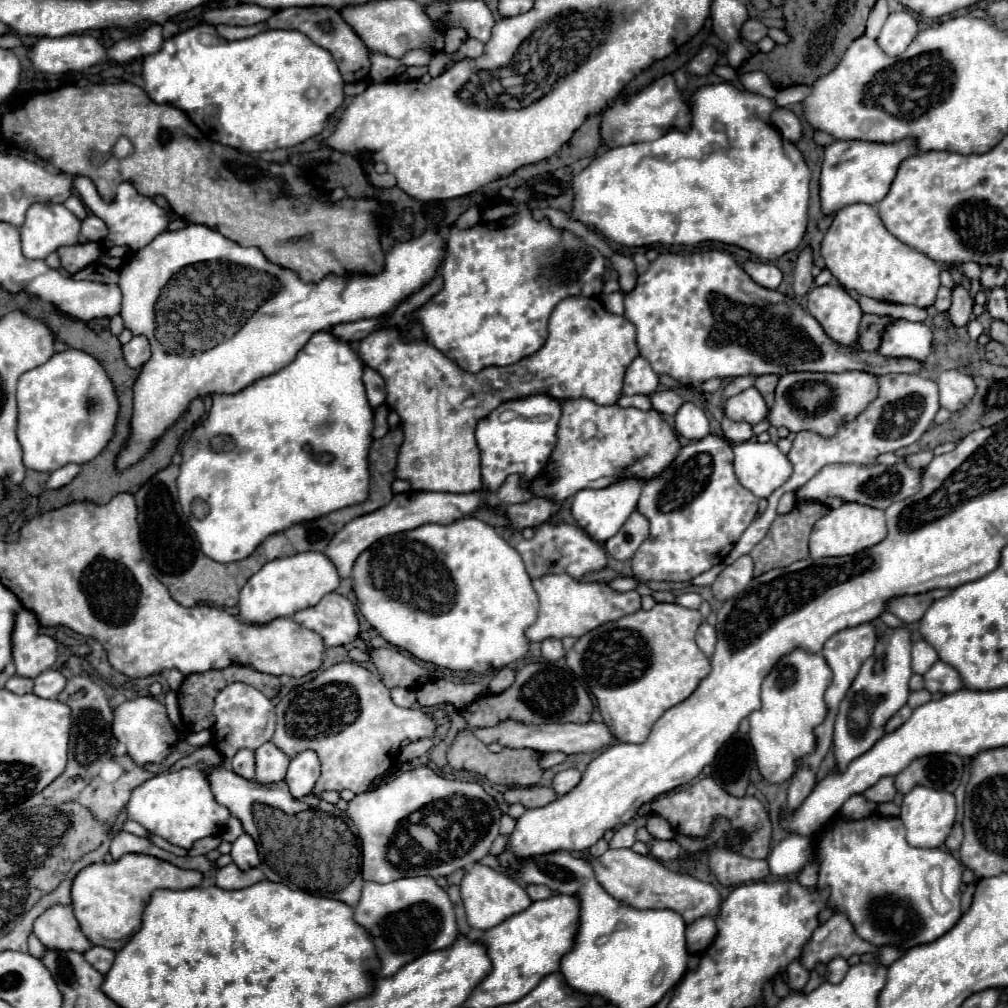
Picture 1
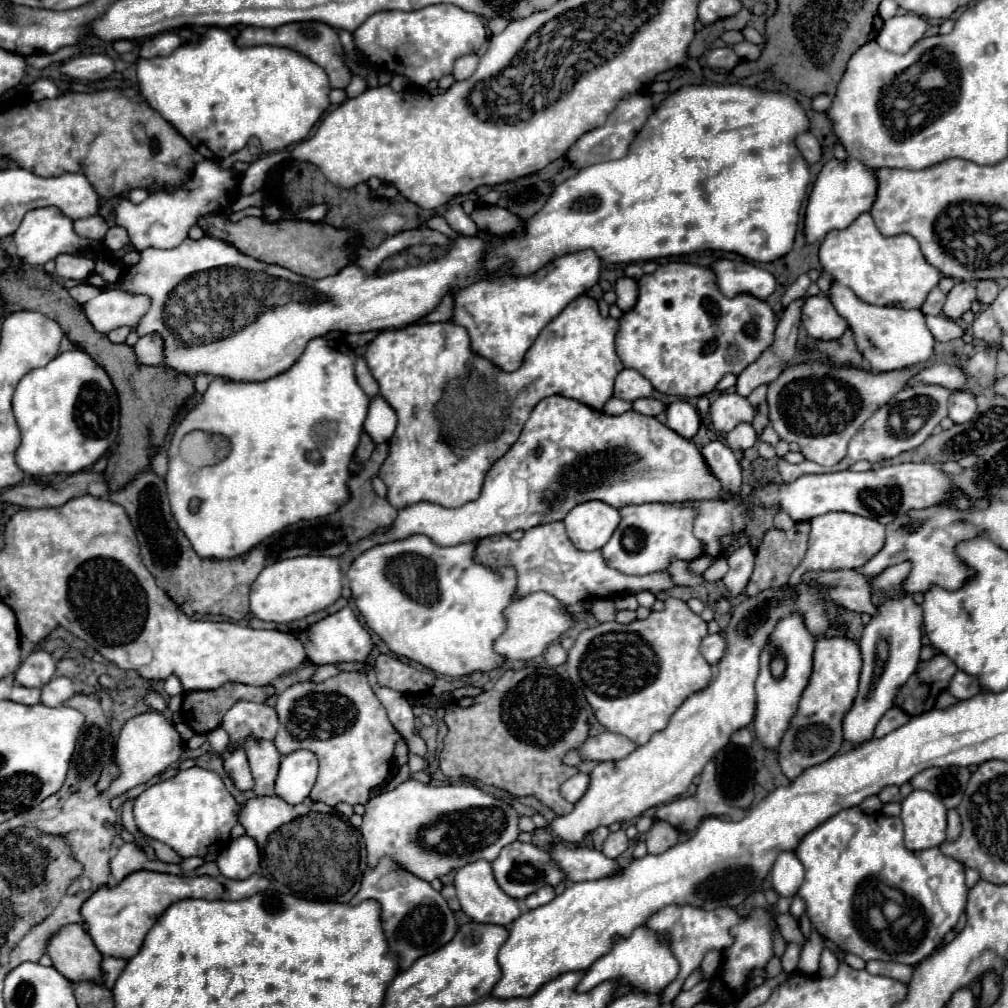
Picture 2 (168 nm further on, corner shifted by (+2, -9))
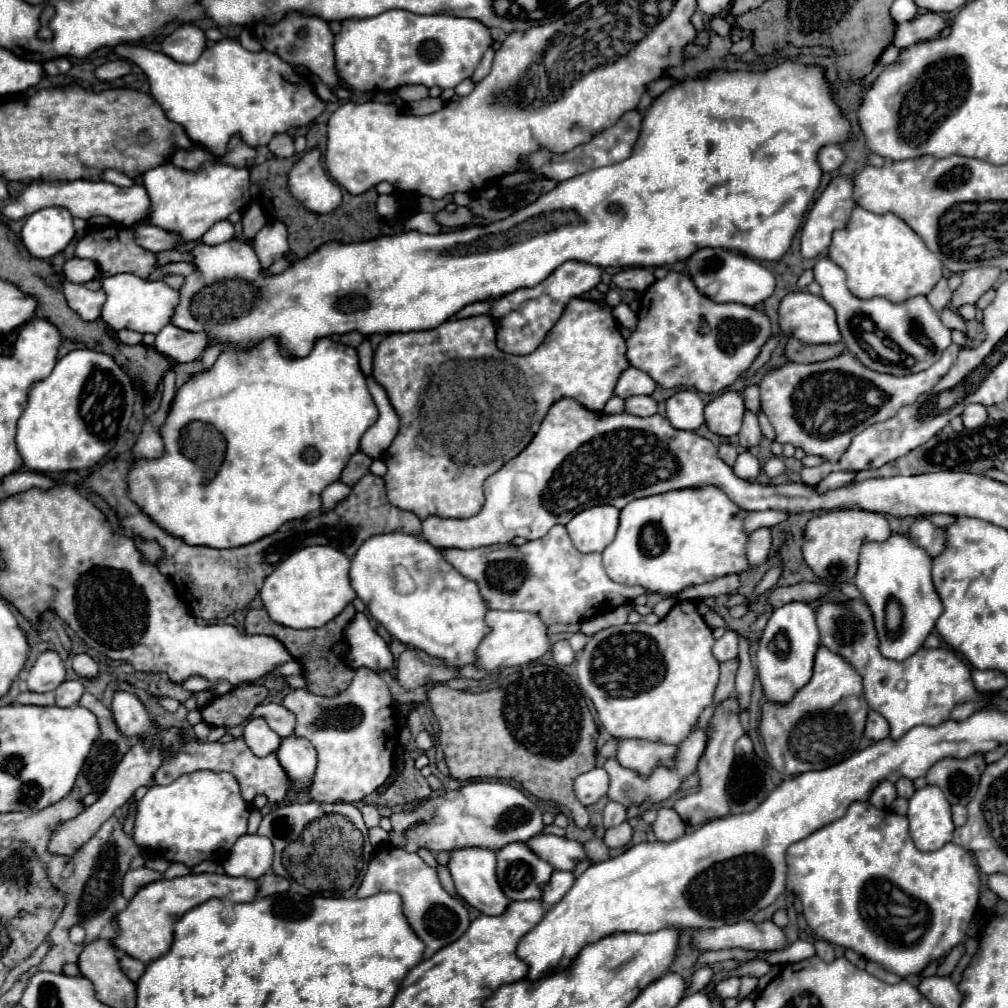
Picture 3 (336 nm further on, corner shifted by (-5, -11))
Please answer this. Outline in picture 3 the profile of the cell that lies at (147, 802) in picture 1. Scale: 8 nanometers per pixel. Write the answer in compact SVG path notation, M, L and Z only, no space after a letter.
M195 771L181 775L169 785L153 785L137 805L133 841L143 849L161 851L167 861L179 861L193 867L201 861L217 857L227 843L235 843L247 833L249 805L239 793L239 785L231 773Z

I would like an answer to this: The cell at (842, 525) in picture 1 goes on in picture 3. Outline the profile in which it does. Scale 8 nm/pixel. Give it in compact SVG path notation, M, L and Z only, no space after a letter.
M863 509L825 511L809 519L805 527L801 551L803 551L805 563L821 581L839 585L839 583L853 581L857 573L857 557L859 557L861 545L865 541L885 541L889 535L891 535L889 523L881 513L863 511Z

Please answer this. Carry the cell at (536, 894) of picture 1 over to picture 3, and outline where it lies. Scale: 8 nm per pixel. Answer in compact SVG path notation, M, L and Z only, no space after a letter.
M553 871L547 887L543 889L541 901L545 905L555 905L573 887L573 883L575 883L575 877L573 877L571 871Z

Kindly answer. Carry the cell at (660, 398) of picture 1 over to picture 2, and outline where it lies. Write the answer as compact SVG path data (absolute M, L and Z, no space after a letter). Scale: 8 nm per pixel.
M652 397L636 399L632 405L634 405L634 411L638 411L642 415L652 415L652 417L660 415L662 411L666 411L666 405L662 401L658 401L658 399L652 399Z

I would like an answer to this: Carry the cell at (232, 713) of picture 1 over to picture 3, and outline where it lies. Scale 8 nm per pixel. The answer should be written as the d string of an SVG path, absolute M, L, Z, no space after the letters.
M261 703L259 707L255 707L253 717L265 717L269 727L279 737L289 737L295 729L295 715L277 703Z

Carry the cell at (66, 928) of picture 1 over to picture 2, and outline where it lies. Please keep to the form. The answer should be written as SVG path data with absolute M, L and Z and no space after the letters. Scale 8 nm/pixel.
M80 923L60 927L46 943L52 965L70 981L92 979L100 983L102 955Z

